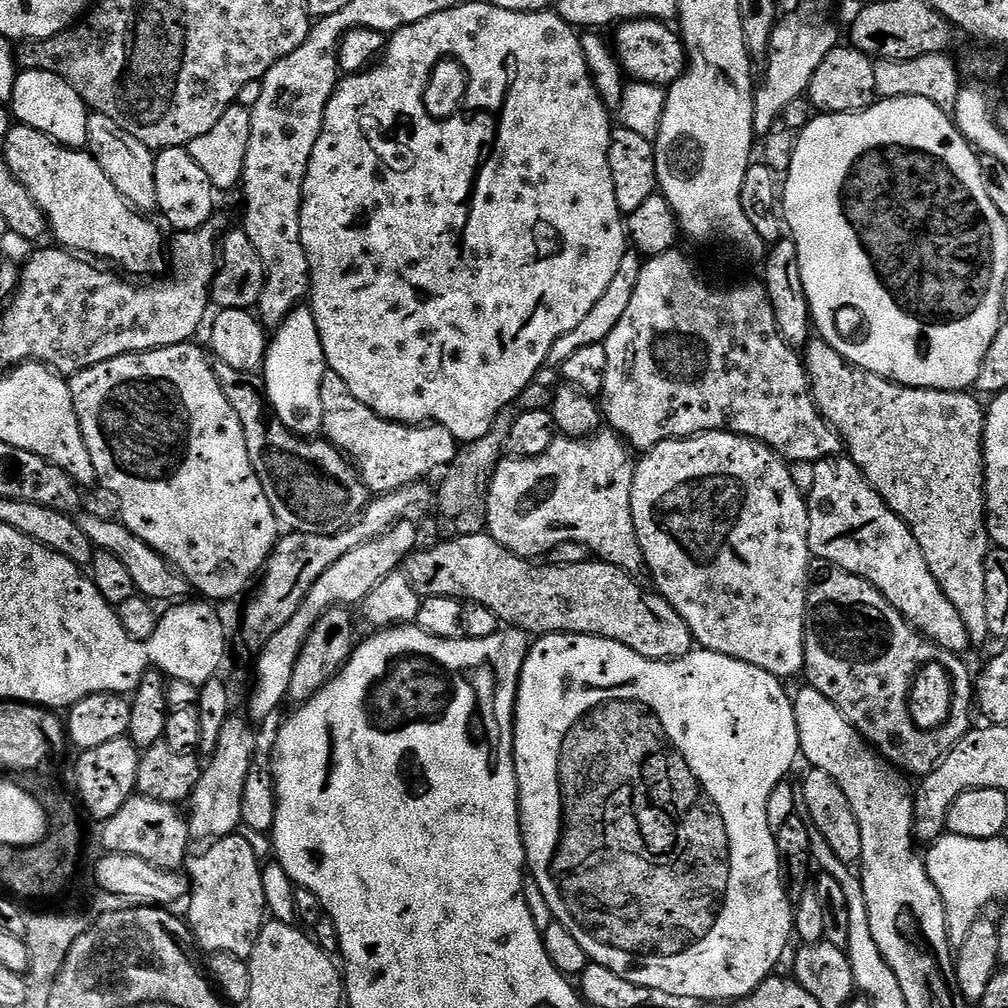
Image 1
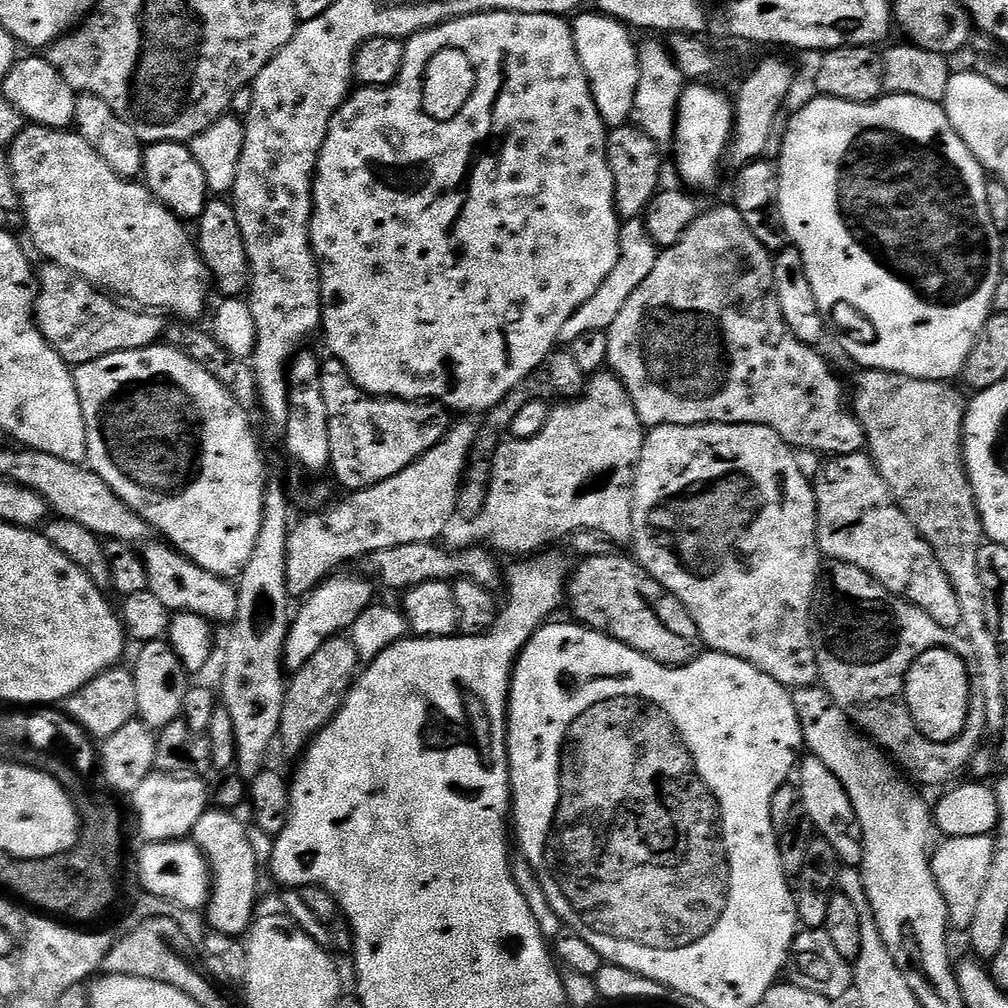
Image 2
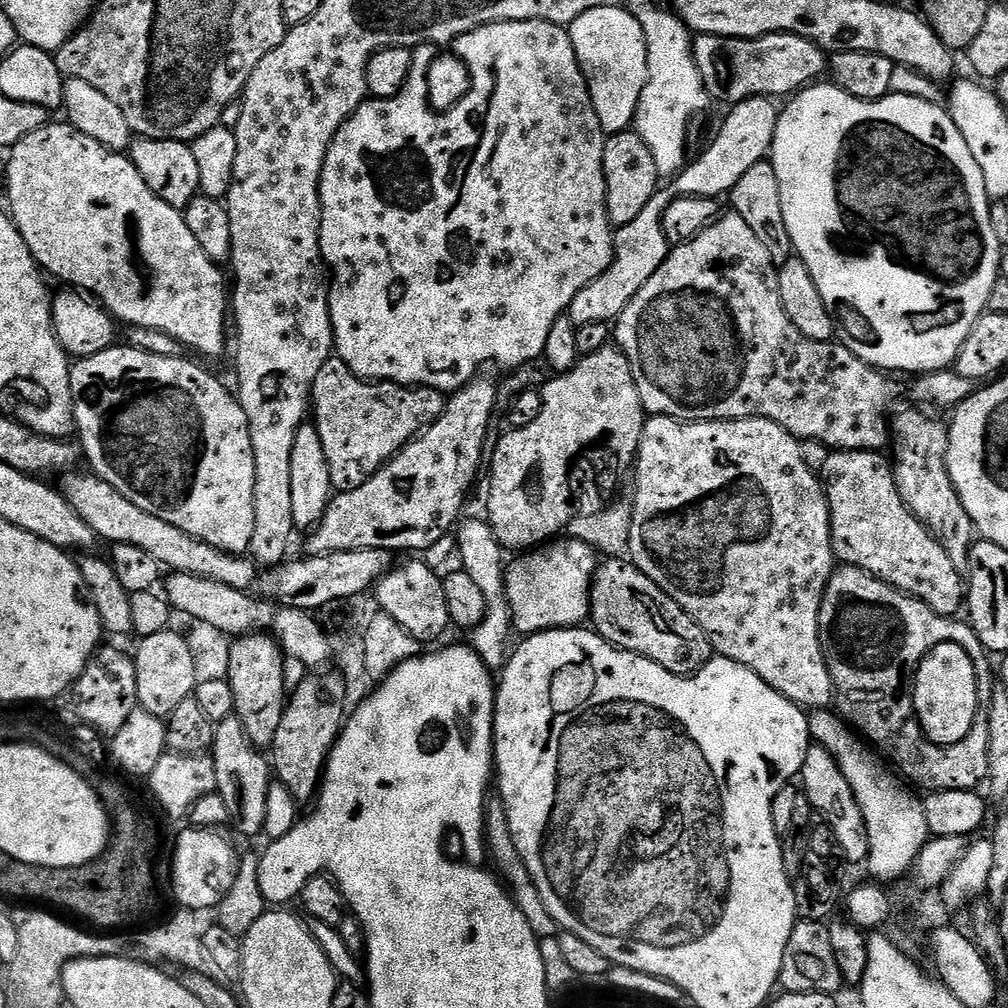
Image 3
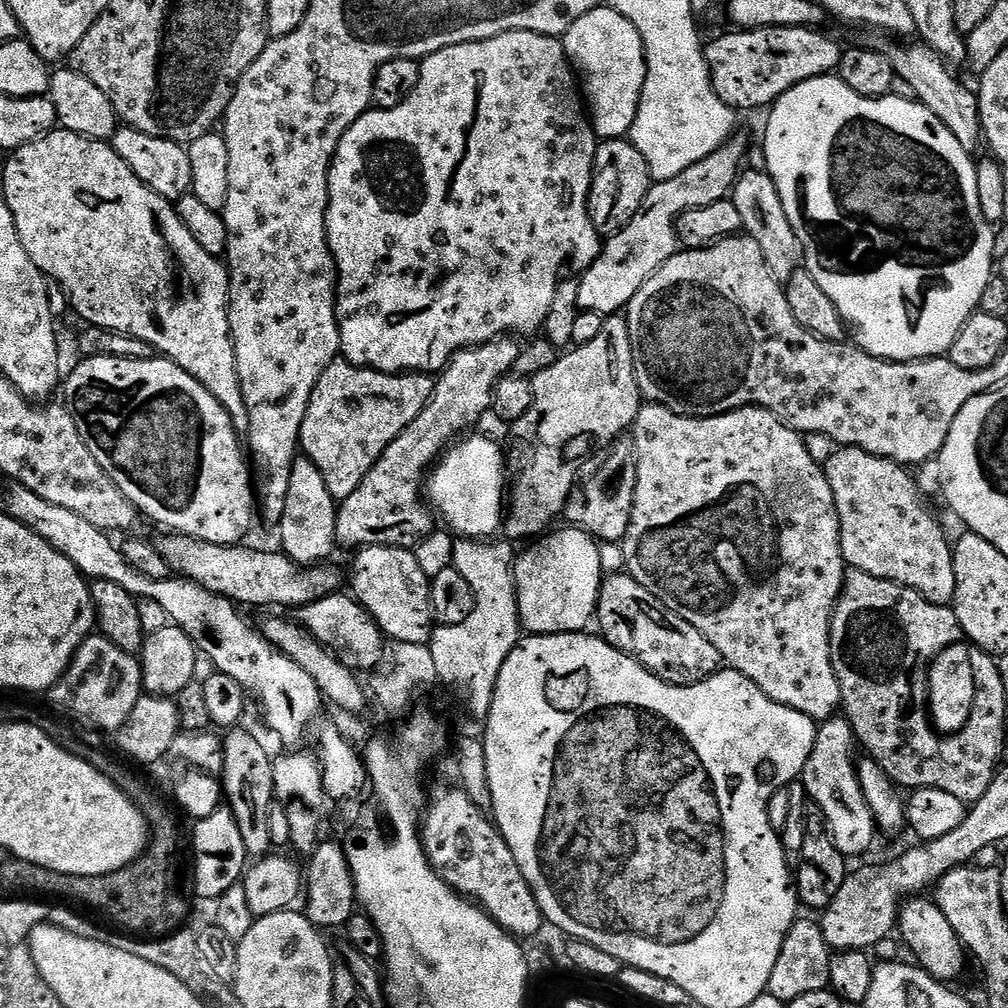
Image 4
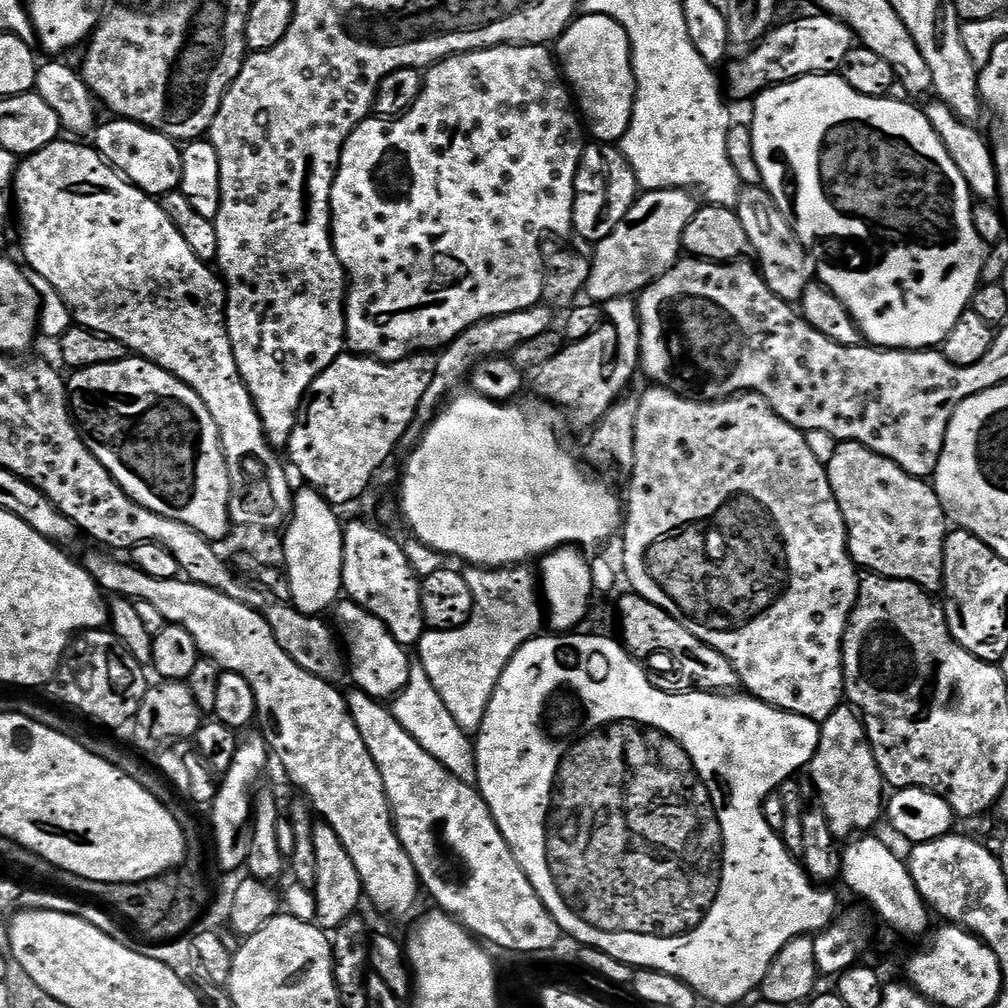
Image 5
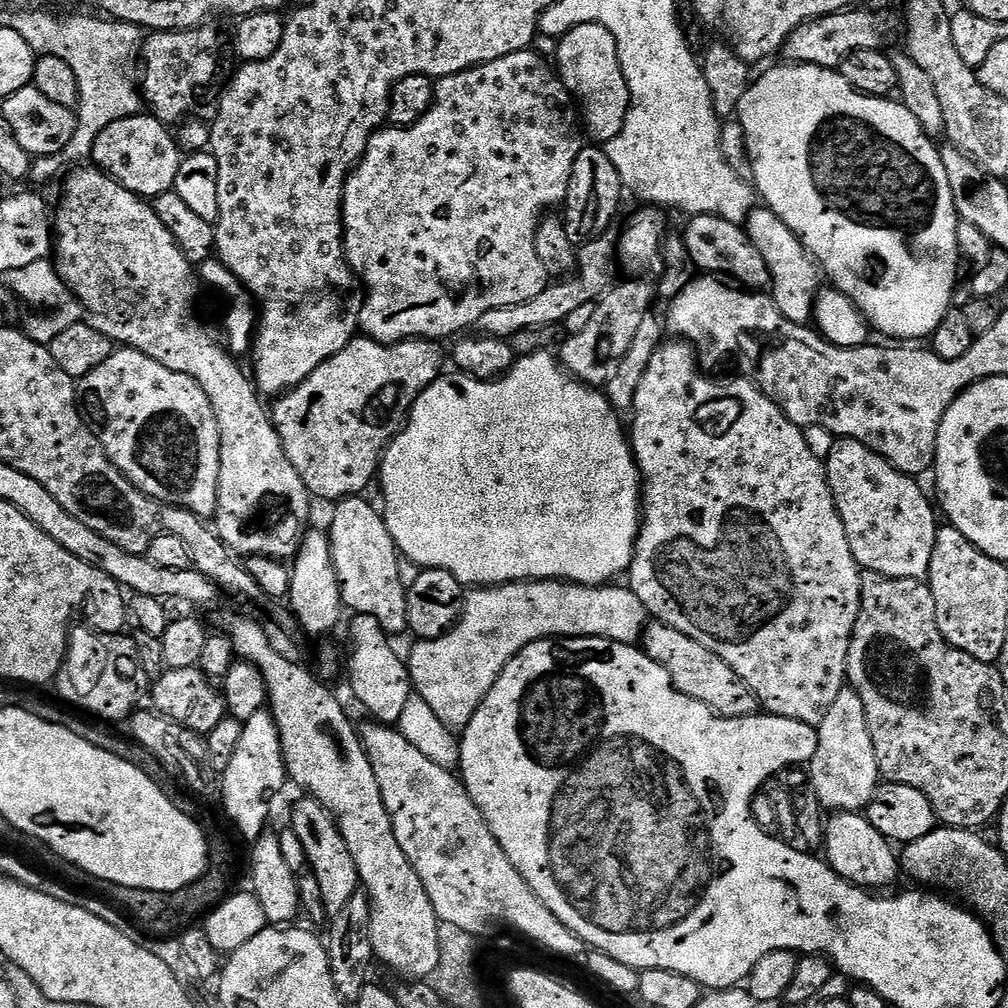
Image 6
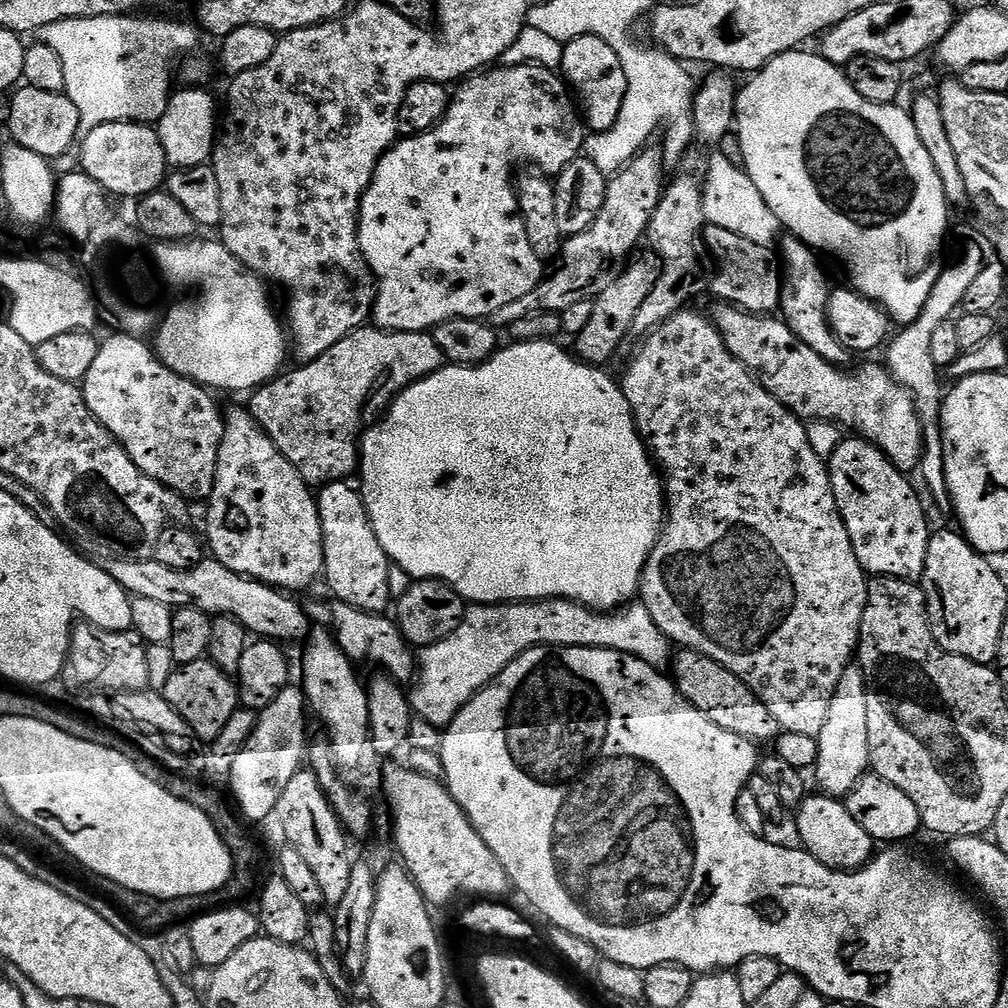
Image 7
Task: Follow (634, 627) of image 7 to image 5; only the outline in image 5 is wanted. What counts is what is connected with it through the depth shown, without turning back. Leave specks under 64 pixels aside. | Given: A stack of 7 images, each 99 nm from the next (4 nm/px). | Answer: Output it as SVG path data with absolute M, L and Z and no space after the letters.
M465 567L464 577L474 598L471 618L454 632L425 631L419 642L418 663L425 668L451 717L469 734L479 732L498 678L502 678L502 670L510 658L514 658L523 644L541 635L545 627L546 612L542 607L538 576L528 568L531 567Z

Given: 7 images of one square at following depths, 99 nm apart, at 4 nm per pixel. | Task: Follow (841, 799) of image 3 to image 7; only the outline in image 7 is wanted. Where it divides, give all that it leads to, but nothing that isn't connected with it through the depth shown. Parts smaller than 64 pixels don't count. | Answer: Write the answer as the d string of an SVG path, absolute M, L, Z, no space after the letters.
M853 662L838 678L838 690L830 698L830 714L817 739L818 758L814 765L819 791L825 796L846 798L860 779L870 772L870 726L866 726L866 698L870 695L864 671Z

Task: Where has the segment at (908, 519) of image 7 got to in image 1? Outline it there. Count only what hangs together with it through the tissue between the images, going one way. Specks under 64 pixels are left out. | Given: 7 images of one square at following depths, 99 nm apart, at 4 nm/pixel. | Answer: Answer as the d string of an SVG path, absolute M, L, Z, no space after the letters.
M847 455L828 456L814 464L814 490L806 493L808 502L808 550L817 561L825 560L833 569L849 572L869 580L892 603L896 609L912 623L913 628L924 633L933 644L944 652L964 654L970 648L970 637L964 625L962 614L946 598L942 586L938 586L938 578L930 574L930 566L926 566L926 558L922 554L922 546L910 534L906 522L894 514L886 506L886 502L870 486L862 470Z

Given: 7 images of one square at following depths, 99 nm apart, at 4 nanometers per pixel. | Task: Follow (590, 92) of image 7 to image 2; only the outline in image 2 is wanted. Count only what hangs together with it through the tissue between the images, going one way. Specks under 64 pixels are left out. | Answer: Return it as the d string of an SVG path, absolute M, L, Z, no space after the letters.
M589 10L585 16L577 15L571 21L576 53L586 70L586 78L592 87L594 102L598 106L598 114L602 114L605 125L609 129L623 128L632 120L632 107L634 106L634 94L638 90L640 81L640 54L637 41L632 41L633 33L628 25L619 24L614 18L602 16L595 10Z

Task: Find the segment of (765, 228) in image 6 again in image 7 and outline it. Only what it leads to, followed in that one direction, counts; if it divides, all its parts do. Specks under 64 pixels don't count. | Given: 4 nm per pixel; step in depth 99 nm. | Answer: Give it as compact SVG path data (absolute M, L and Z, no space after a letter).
M791 234L785 235L779 241L778 256L782 261L784 281L778 312L784 323L795 336L806 342L806 346L810 346L810 350L814 350L814 354L818 354L818 358L831 364L847 365L850 353L842 346L842 342L838 342L828 321L828 299L832 288L830 283L828 284L828 272L820 261L823 259L816 249L811 248L809 244L803 244L797 236Z

